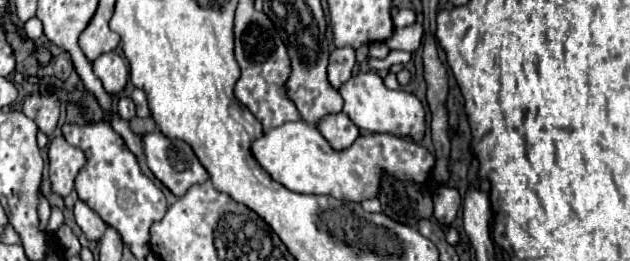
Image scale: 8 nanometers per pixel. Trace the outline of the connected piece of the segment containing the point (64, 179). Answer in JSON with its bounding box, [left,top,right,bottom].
[49,136,85,196]

